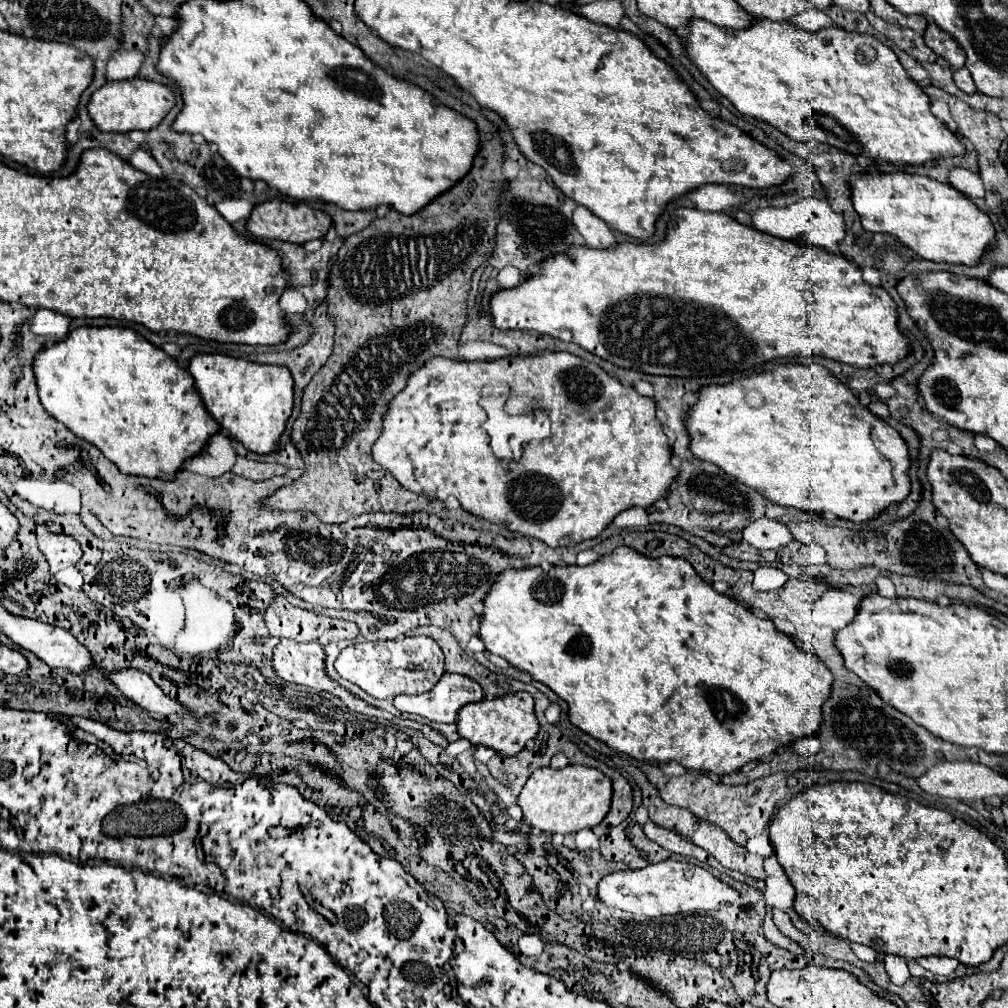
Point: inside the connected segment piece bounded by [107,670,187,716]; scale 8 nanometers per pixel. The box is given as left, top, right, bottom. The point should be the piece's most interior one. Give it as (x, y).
(137, 686)

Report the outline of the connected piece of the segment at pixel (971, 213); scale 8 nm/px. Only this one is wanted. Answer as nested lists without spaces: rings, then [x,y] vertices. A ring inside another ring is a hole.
[[[905,172],[857,174],[857,176],[851,176],[851,192],[853,192],[853,196],[851,196],[853,206],[855,206],[857,214],[861,216],[861,224],[867,232],[891,234],[925,260],[977,266],[981,262],[983,254],[995,244],[997,230],[995,230],[991,218],[985,212],[981,212],[963,192],[955,190],[949,184],[931,180],[927,176],[905,174]]]

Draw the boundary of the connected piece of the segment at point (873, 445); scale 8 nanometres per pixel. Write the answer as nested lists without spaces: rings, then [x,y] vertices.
[[[781,364],[771,372],[753,374],[749,378],[733,380],[731,384],[705,386],[699,390],[699,402],[695,406],[691,406],[691,410],[687,412],[687,430],[691,434],[691,452],[697,458],[707,460],[711,464],[717,464],[729,476],[735,476],[745,486],[755,488],[767,500],[771,500],[773,504],[779,504],[779,506],[793,506],[796,510],[818,513],[823,516],[832,514],[837,518],[861,524],[861,522],[869,522],[869,520],[877,518],[889,506],[901,504],[911,492],[911,480],[909,480],[911,456],[909,456],[909,448],[907,448],[905,440],[901,438],[901,434],[895,428],[891,428],[887,422],[883,422],[879,416],[875,416],[867,406],[863,406],[859,402],[859,398],[855,396],[855,392],[851,388],[847,388],[843,382],[839,382],[821,364]]]

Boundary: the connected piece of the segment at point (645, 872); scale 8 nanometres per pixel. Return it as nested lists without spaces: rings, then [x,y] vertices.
[[[665,860],[665,862],[649,864],[639,870],[619,870],[619,872],[607,874],[599,882],[599,898],[607,906],[655,918],[655,916],[679,914],[683,912],[681,906],[691,906],[693,910],[719,910],[735,902],[737,890],[721,882],[701,866],[695,866],[683,860],[681,862]]]

